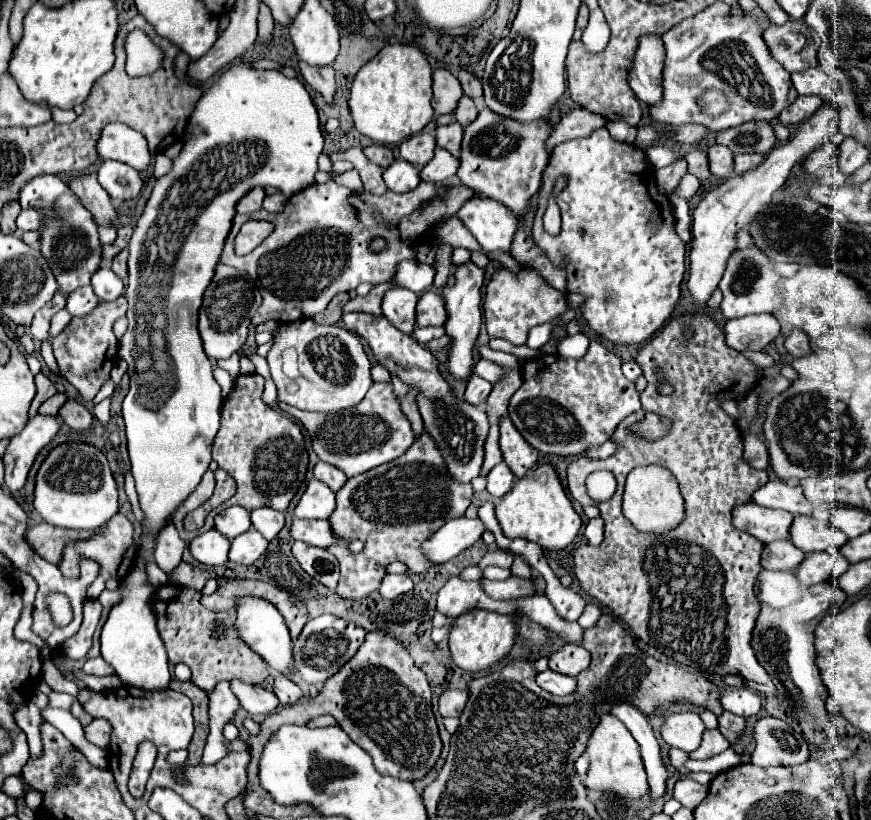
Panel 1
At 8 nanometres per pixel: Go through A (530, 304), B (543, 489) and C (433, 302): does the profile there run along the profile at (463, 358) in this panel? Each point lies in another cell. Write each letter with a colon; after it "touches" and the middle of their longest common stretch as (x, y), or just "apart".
A: touches (481, 309)
B: apart
C: touches (444, 305)

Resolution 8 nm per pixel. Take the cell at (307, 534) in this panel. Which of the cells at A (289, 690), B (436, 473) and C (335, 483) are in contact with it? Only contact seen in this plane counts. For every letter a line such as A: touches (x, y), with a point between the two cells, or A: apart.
A: apart
B: touches (333, 531)
C: apart

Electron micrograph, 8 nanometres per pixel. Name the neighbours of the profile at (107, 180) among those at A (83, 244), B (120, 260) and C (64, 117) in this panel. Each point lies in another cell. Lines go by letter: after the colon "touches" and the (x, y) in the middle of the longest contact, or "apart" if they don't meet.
A: apart
B: apart
C: apart

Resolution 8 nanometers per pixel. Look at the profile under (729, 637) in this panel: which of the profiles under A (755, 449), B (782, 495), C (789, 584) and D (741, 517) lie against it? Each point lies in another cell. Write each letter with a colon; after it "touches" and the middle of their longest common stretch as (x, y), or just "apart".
A: touches (746, 460)
B: touches (759, 487)
C: touches (756, 586)
D: touches (743, 529)

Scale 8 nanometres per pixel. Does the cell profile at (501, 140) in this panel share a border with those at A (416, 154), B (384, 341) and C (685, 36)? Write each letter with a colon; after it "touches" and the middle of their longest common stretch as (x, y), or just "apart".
A: apart
B: apart
C: apart

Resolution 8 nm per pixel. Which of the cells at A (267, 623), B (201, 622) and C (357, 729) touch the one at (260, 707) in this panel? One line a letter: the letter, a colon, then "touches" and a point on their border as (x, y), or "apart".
A: apart
B: touches (244, 682)
C: touches (273, 711)

